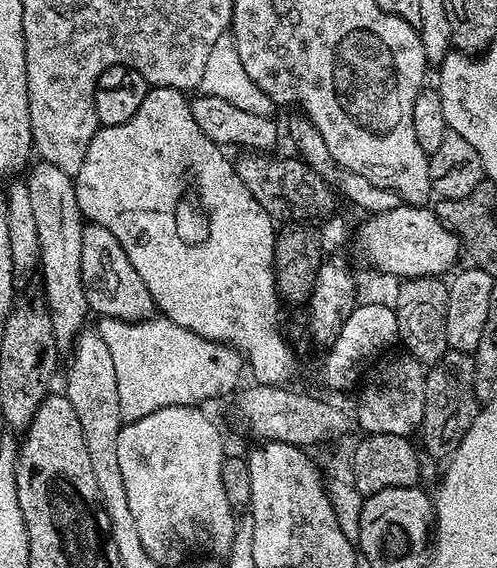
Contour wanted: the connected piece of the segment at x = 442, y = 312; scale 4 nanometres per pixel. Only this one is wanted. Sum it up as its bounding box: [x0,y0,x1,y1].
[392,276,448,366]

